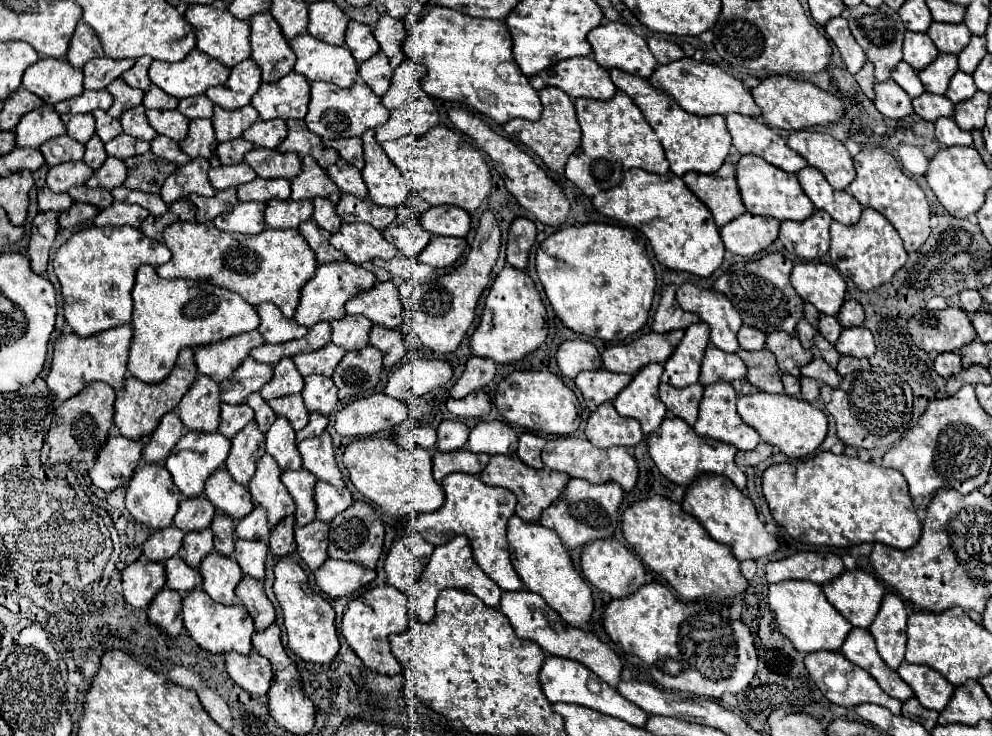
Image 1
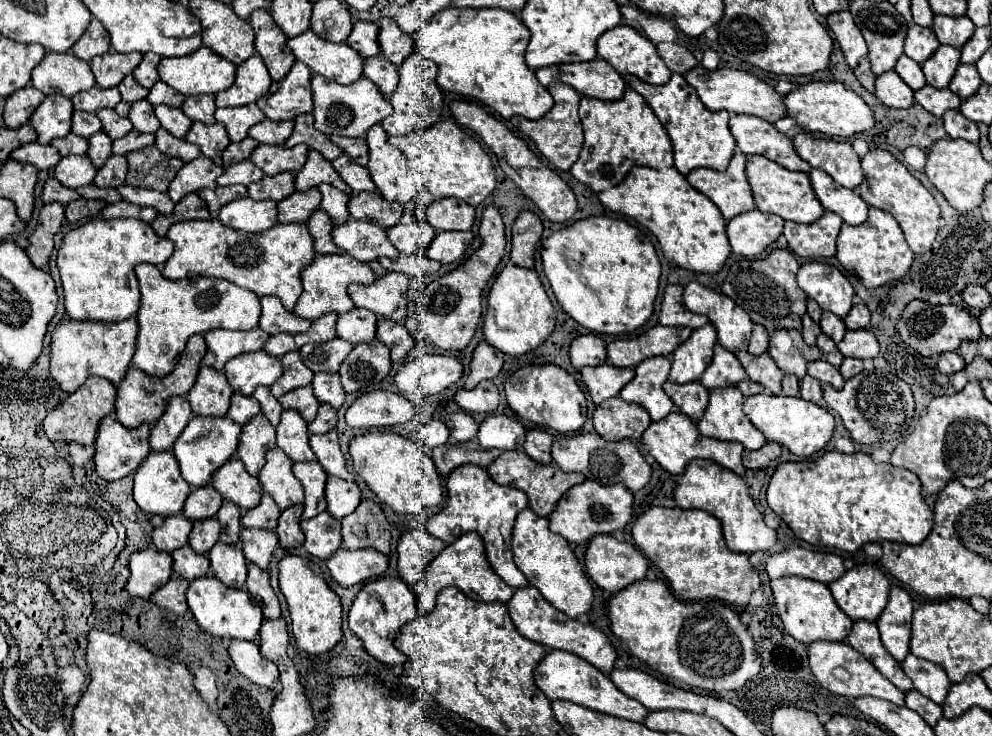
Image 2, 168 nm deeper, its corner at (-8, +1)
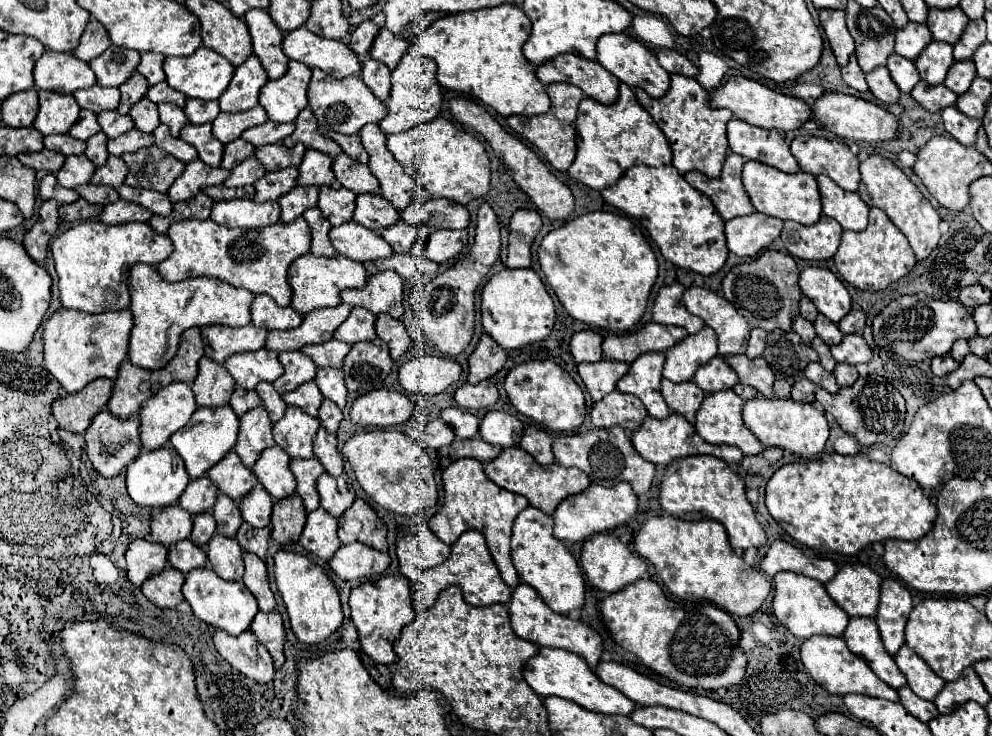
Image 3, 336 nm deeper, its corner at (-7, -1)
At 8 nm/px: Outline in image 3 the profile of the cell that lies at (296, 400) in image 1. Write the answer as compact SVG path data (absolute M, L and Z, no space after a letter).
M307 382L307 384L295 388L293 392L283 394L283 400L289 406L297 406L297 408L301 408L307 414L317 416L317 410L319 410L319 406L323 402L323 394L319 392L319 388L317 388L315 382Z

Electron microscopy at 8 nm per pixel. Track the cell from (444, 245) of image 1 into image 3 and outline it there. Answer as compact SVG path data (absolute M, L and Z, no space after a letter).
M435 230L427 238L425 256L435 262L447 262L455 258L467 244L467 230Z

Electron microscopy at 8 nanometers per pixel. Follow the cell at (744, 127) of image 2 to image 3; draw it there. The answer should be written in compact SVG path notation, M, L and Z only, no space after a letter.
M731 118L727 124L727 138L729 148L747 160L757 160L789 174L799 172L797 160L777 130L761 130L739 118Z

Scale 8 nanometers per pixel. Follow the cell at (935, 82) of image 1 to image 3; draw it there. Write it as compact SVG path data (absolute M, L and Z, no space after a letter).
M933 40L921 52L921 56L915 58L915 66L927 84L943 84L947 70L951 68L953 62L955 62L953 60L953 46L937 42L937 40Z

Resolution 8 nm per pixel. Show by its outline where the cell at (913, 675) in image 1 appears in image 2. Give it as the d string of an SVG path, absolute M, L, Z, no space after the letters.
M908 654L906 660L902 662L902 670L914 682L914 688L920 694L924 694L936 704L944 704L948 690L950 690L950 680L940 666L934 666L928 660L920 660Z

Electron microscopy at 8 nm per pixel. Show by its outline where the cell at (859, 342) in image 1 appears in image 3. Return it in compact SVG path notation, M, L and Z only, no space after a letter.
M847 334L841 340L841 344L831 346L831 354L837 362L845 362L845 364L853 364L853 366L861 364L861 362L869 362L873 356L871 348L859 334Z

